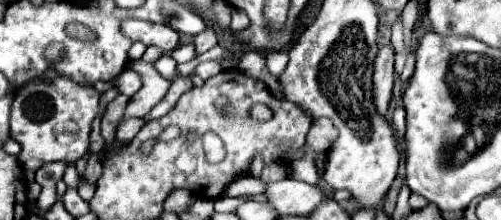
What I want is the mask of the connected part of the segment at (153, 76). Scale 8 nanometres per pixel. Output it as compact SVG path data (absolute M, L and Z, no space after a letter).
M140 59L140 61L132 61L130 69L140 75L142 87L130 97L124 119L146 117L152 111L152 107L166 95L170 83L164 77L160 77L160 73L154 69L154 63L146 63Z

